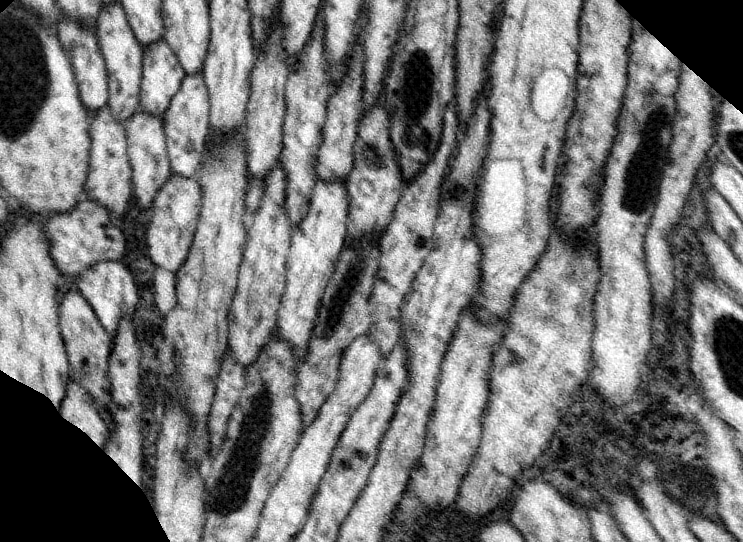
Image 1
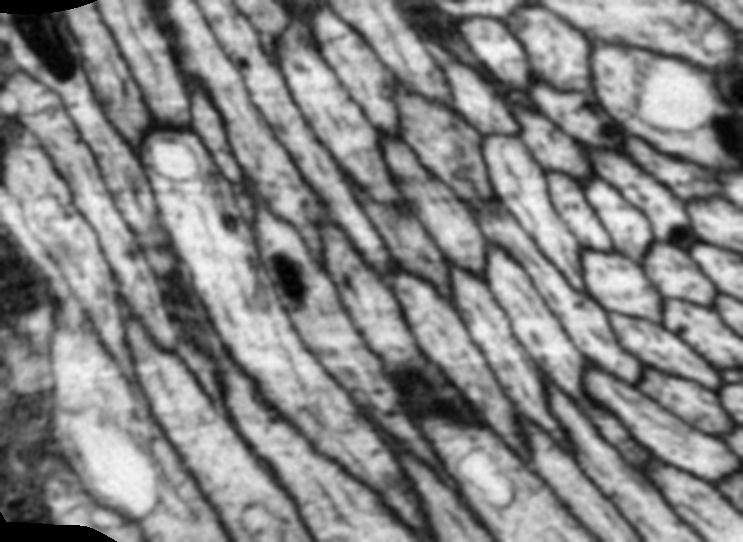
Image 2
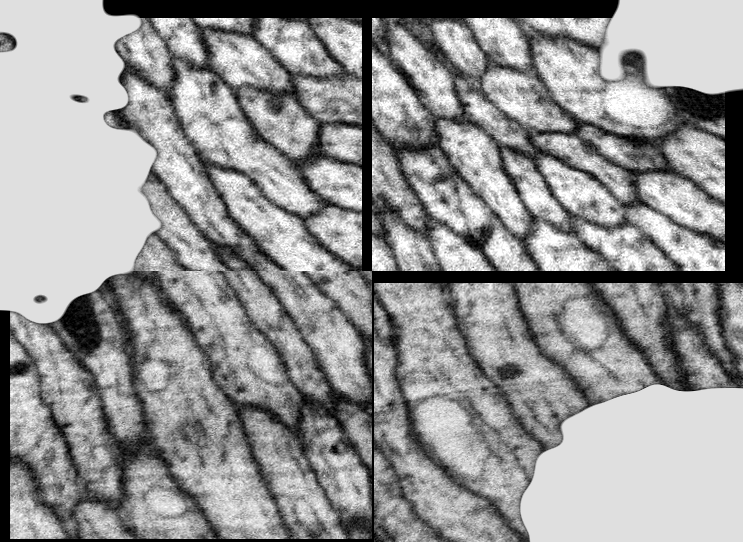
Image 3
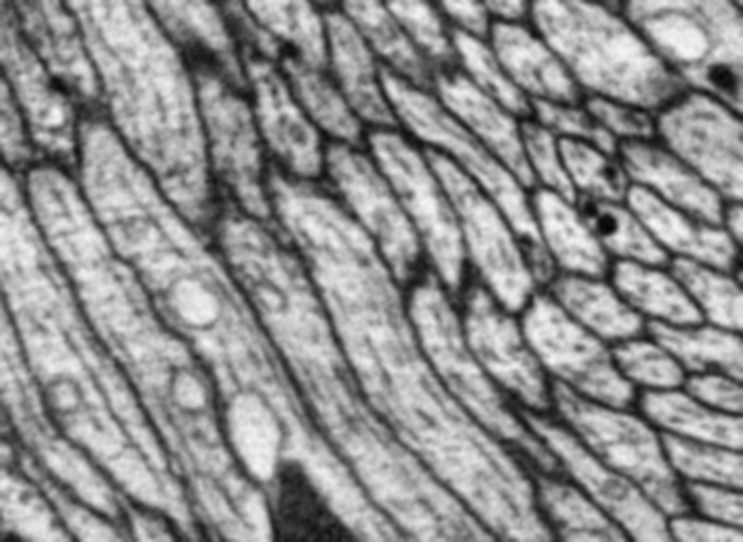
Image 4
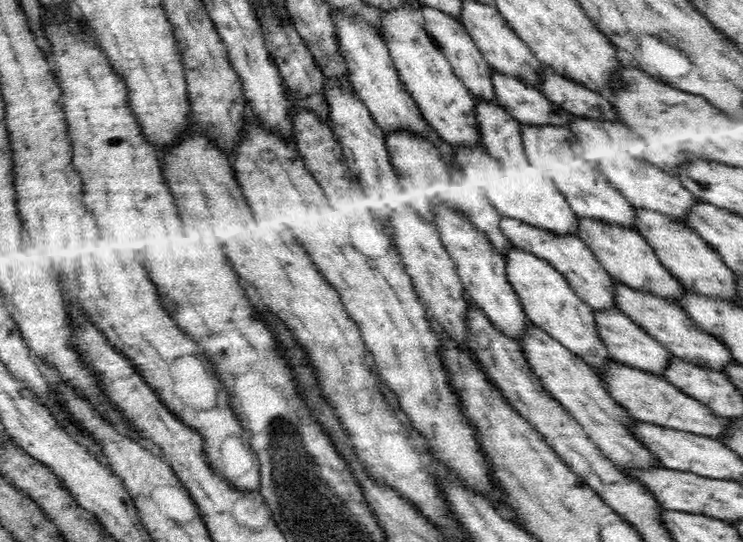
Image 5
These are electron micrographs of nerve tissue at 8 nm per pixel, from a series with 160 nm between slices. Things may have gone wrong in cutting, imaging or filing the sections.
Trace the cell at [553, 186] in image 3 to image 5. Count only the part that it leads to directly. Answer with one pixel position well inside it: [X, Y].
[556, 149]

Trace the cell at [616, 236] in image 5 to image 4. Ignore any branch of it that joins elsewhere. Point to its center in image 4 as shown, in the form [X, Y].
[656, 294]

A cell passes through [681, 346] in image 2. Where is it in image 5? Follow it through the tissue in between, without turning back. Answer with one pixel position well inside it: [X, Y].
[573, 258]

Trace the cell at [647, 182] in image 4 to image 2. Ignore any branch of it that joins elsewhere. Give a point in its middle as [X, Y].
[716, 222]

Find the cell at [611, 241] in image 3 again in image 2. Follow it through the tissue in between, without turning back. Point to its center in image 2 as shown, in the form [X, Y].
[675, 273]

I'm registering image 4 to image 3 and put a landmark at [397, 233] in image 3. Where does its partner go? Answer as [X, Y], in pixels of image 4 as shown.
[436, 220]

